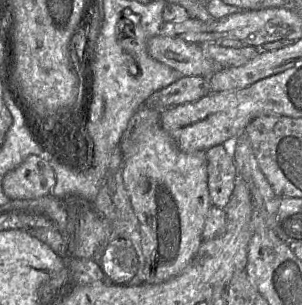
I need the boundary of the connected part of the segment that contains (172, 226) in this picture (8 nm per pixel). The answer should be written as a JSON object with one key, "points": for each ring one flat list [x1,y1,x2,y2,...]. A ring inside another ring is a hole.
{"points":[[142,106,132,116,131,140,136,142,137,151,130,157,125,157,122,164,123,182,140,226,143,266,140,265,136,279,148,284,166,282,188,265,202,243,205,219,212,206,205,151,182,152,174,139,162,128,160,112,161,110,150,110]]}

